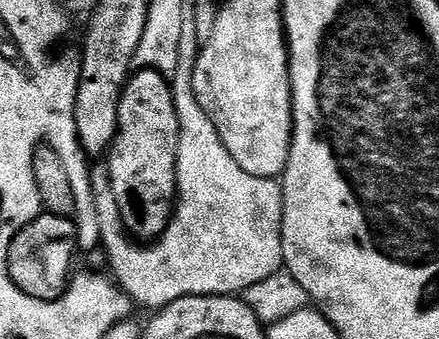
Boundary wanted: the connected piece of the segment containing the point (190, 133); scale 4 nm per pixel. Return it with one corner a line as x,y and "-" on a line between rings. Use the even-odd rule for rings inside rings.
190,19
182,26
178,67
174,74
180,146
176,152
178,196
168,230
155,243
133,240
121,222
107,164
96,163
90,169
96,208
94,217
100,220
100,245
107,254
107,264
112,267
111,276
137,306
145,305
151,311
159,311
179,297
189,295
243,294
245,289
279,272
284,264
284,190
281,182
242,171
242,167
234,163
234,155
226,151
226,143
222,143
208,110
200,106
194,95
192,72
201,48
196,22

